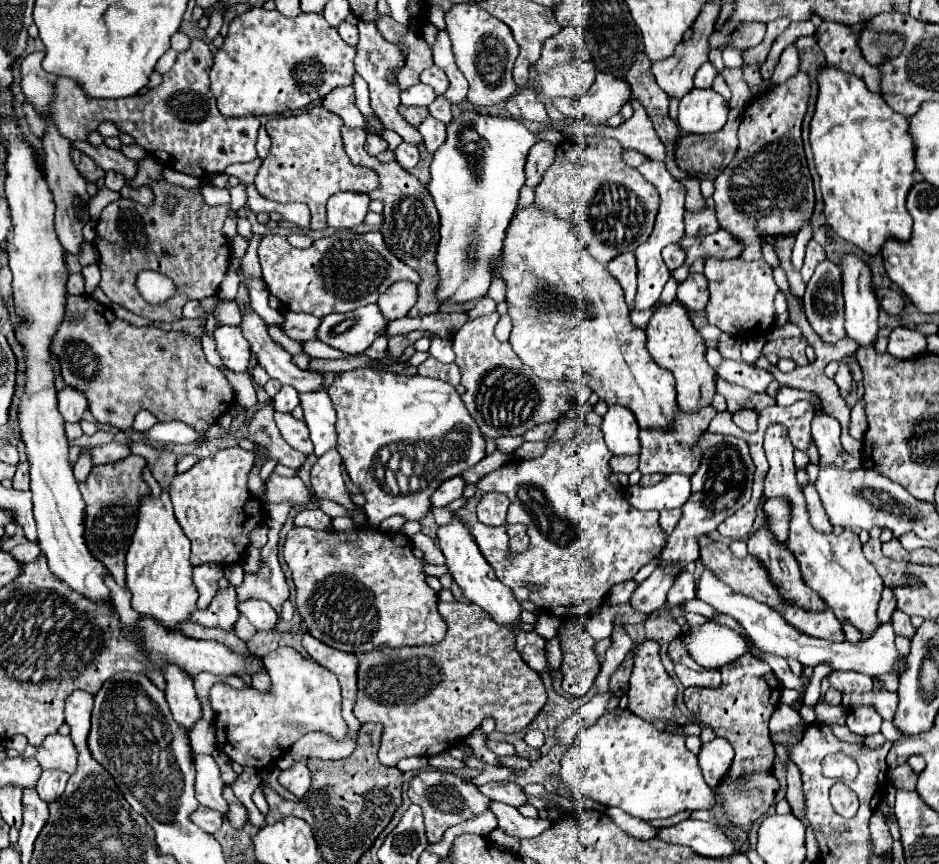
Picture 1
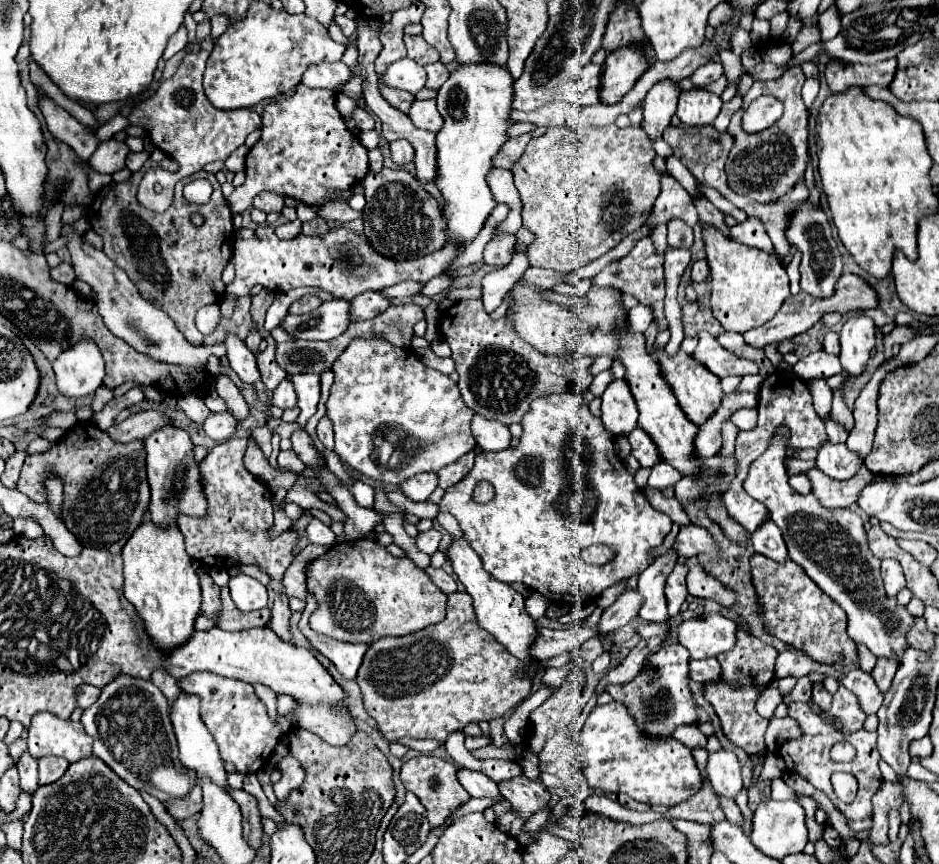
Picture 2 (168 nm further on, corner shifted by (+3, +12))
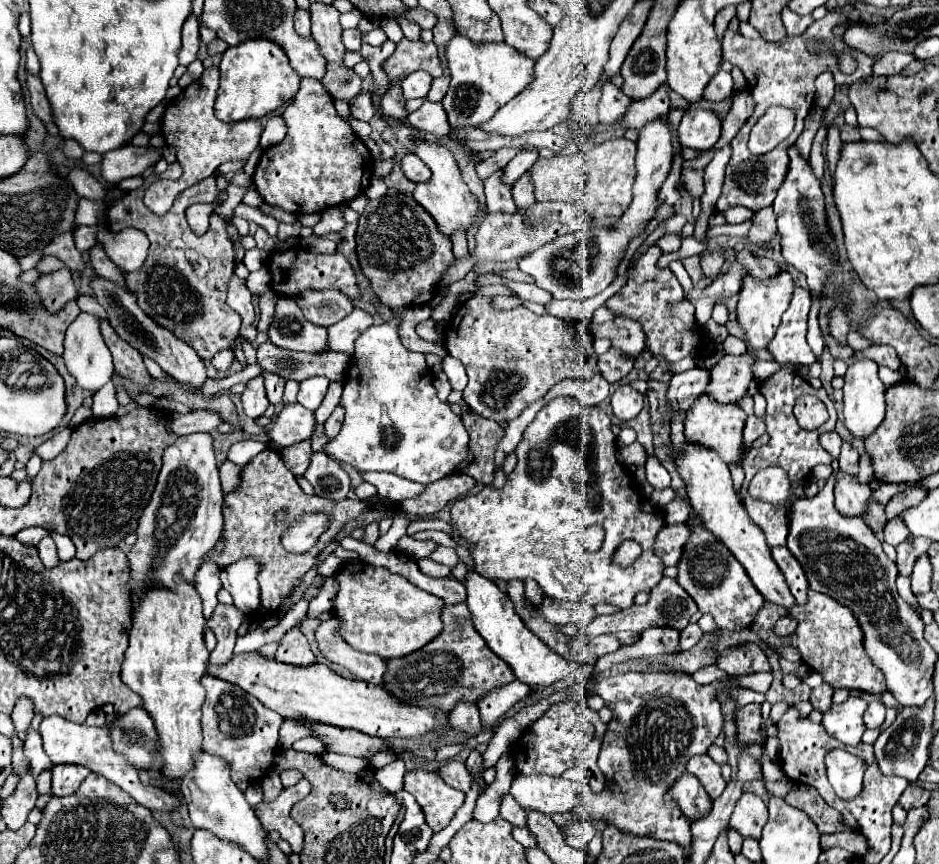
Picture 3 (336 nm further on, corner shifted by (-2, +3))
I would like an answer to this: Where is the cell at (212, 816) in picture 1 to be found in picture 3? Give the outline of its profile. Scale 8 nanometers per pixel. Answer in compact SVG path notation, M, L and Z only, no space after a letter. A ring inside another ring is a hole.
M46 716L40 724L40 734L44 740L44 750L50 756L52 764L80 764L90 768L94 774L100 774L108 778L110 782L118 784L124 792L128 792L138 804L150 808L150 810L162 810L162 812L174 812L178 810L178 798L166 790L160 790L156 786L146 786L140 782L136 768L118 752L114 752L110 744L110 732L108 728L94 728L86 724L70 722L62 716Z

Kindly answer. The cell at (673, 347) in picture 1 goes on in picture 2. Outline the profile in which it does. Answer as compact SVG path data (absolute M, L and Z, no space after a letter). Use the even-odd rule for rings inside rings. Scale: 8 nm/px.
M653 349L653 353L659 359L663 377L671 385L671 389L673 389L677 401L679 401L679 407L683 409L683 413L687 415L687 419L691 423L695 423L695 425L703 423L719 407L719 403L721 403L723 391L721 391L721 385L719 385L719 377L713 375L703 363L697 363L693 359L693 355L685 353L683 349L679 349L673 357L669 357L663 349Z

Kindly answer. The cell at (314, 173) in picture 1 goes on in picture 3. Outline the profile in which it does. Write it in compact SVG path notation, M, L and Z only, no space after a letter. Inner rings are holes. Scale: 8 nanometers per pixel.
M302 78L298 94L292 98L282 116L286 120L288 134L280 144L270 146L262 152L260 162L256 166L256 174L252 176L258 194L264 198L266 204L278 206L292 214L310 214L310 212L322 212L324 208L336 204L348 204L352 198L360 196L368 188L374 170L372 154L368 152L364 142L354 134L350 124L346 124L338 116L332 96L322 88L318 80Z

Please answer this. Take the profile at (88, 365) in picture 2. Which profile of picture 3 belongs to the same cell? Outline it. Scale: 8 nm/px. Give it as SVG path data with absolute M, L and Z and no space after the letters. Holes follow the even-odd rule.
M80 312L78 318L66 330L64 354L62 356L64 356L64 362L66 362L68 370L70 370L70 374L78 382L78 386L82 386L86 390L96 392L96 390L100 390L112 378L114 366L112 366L110 350L104 344L102 334L100 334L100 318L94 316L94 314L90 314L90 312Z

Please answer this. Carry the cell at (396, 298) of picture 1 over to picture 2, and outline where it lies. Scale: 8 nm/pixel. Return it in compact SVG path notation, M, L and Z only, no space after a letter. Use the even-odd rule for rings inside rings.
M367 291L367 293L361 293L355 299L351 299L353 315L357 321L373 319L381 311L385 311L389 305L391 305L391 301L387 295L383 295L383 291Z

